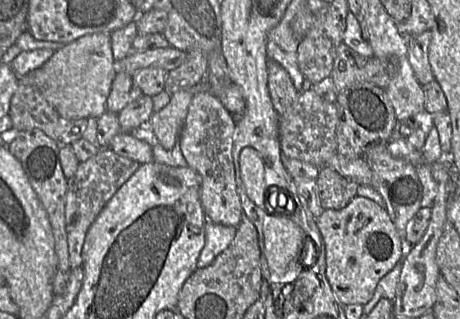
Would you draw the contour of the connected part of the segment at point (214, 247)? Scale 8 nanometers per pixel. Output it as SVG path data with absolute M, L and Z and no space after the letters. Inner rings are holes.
M206 216L206 242L199 255L197 268L210 265L231 244L236 231L236 227L213 223Z

